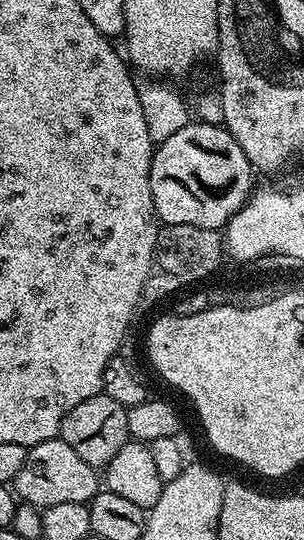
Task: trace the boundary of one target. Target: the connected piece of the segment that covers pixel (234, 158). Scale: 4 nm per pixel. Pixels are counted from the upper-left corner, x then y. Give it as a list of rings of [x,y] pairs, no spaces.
[[[191,120],[155,146],[151,160],[151,196],[164,225],[187,224],[220,231],[242,210],[255,189],[255,171],[243,148],[224,125]]]

